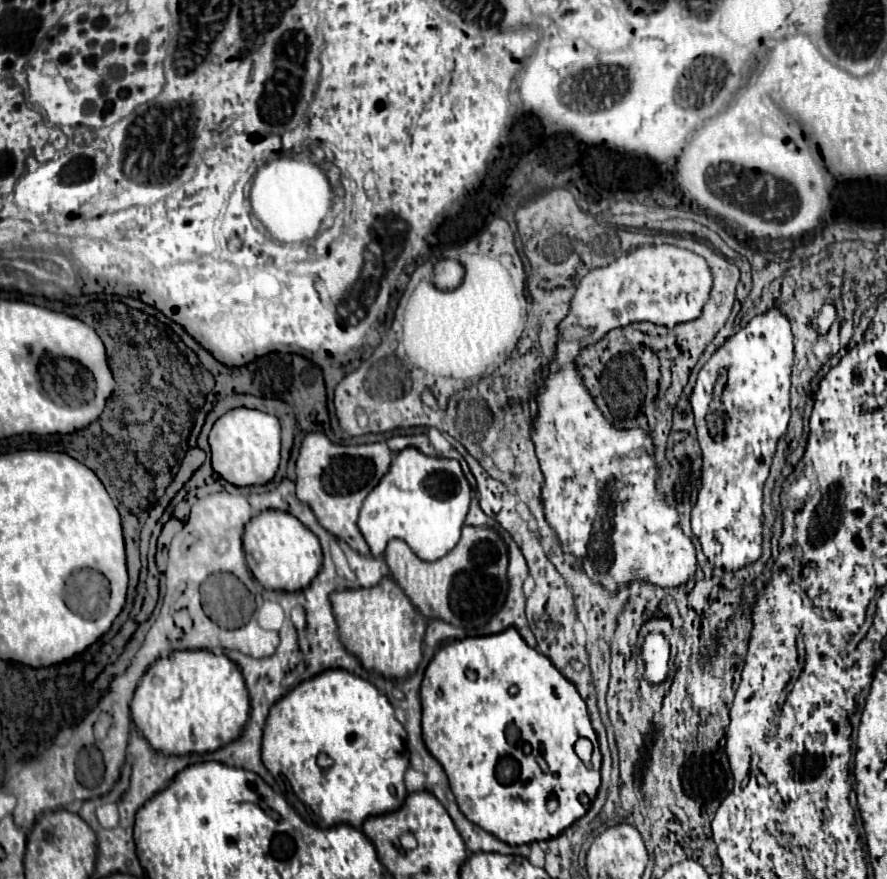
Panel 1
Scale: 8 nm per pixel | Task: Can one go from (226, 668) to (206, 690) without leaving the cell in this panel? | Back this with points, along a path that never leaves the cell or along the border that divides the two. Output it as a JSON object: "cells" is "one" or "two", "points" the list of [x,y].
{"cells":"one","points":[[214,680]]}

